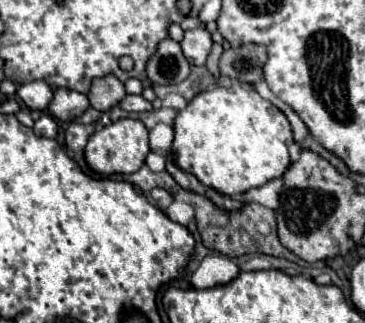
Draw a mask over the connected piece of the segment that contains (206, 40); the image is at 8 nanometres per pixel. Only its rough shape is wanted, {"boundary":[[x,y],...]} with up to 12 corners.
{"boundary":[[204,28],[184,32],[180,42],[192,66],[204,66],[212,36]]}

